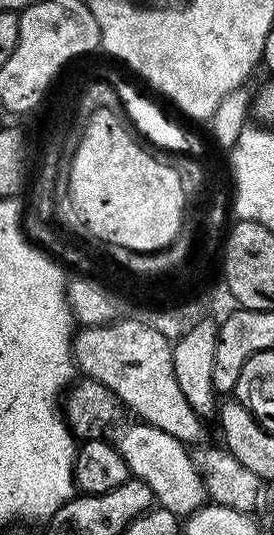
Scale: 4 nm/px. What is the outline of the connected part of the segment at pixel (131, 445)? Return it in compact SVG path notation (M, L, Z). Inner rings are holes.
M145 423L133 424L123 424L117 430L119 433L116 438L120 455L130 468L131 478L143 481L151 489L153 500L163 509L179 515L189 515L203 508L208 496L198 467L193 463L191 450L180 439L168 435L168 431L160 431L160 427Z

